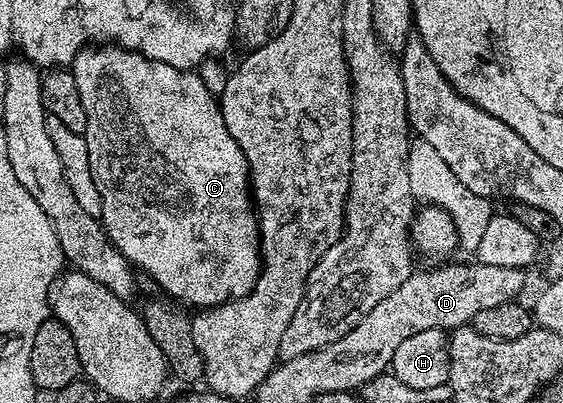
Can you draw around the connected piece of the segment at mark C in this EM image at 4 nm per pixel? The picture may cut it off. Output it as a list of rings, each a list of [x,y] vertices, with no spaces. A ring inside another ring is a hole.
[[[100,44],[95,48],[79,50],[70,69],[78,84],[78,96],[82,96],[82,108],[86,112],[86,132],[83,135],[90,152],[90,172],[94,172],[94,184],[98,184],[102,200],[99,219],[108,239],[124,253],[124,257],[137,271],[145,270],[165,290],[161,291],[177,303],[189,302],[195,308],[207,308],[221,306],[224,302],[232,302],[235,298],[249,294],[258,280],[262,265],[260,228],[256,225],[256,211],[250,193],[248,161],[222,120],[217,95],[211,94],[206,84],[202,84],[199,73],[179,70],[152,58],[143,58],[135,50],[125,50],[123,46],[115,44]]]

